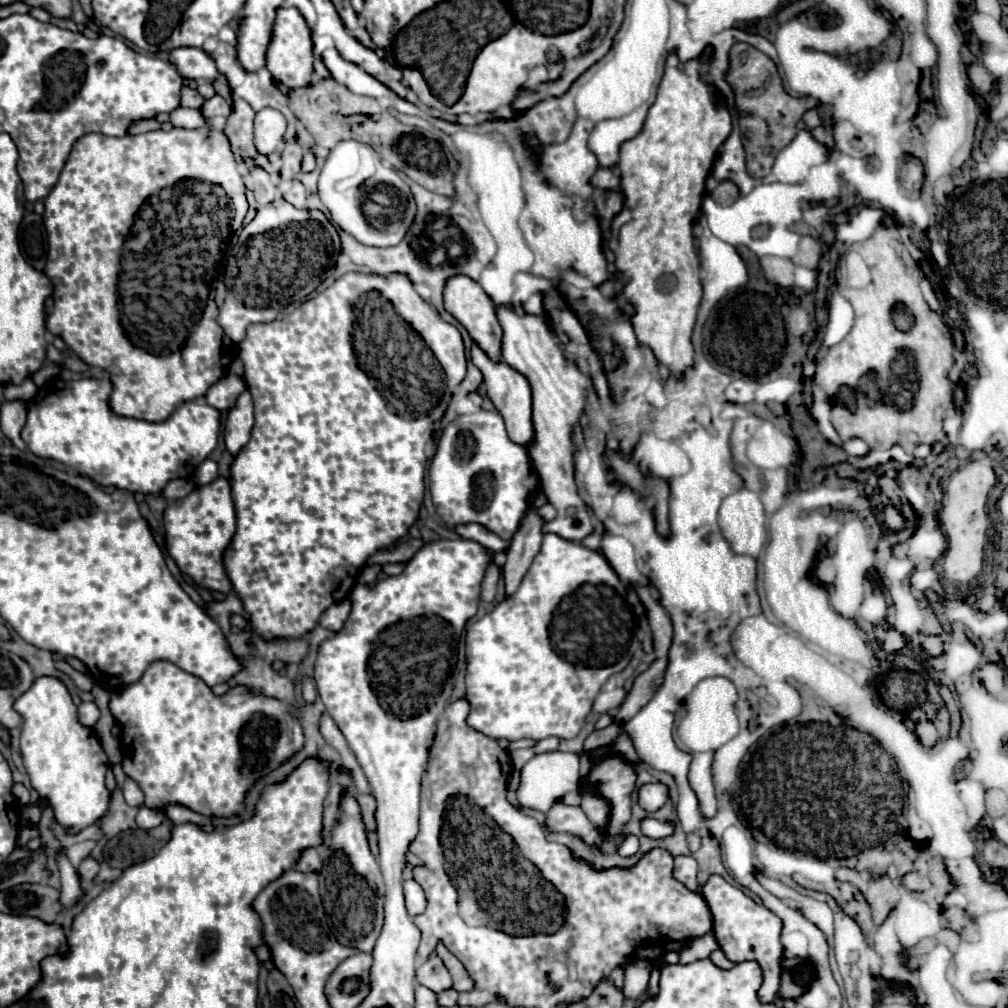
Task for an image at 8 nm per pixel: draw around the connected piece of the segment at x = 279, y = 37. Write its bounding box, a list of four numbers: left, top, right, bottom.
[266,8,314,90]

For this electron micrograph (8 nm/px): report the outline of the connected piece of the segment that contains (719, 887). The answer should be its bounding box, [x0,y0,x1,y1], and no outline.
[702,876,782,1002]

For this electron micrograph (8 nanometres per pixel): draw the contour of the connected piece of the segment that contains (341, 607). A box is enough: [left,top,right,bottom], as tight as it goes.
[320,600,350,632]

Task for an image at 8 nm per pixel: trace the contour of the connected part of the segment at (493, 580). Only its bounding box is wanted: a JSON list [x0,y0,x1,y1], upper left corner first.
[482,562,500,602]

